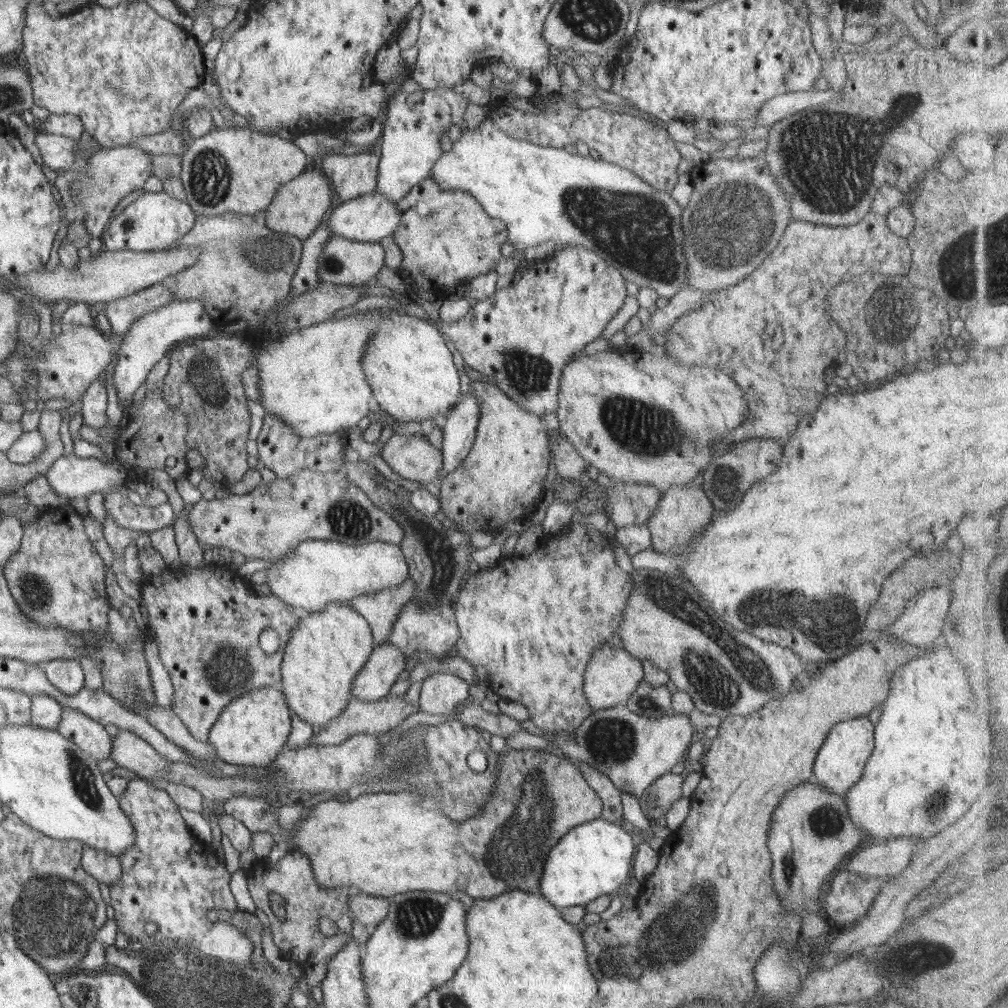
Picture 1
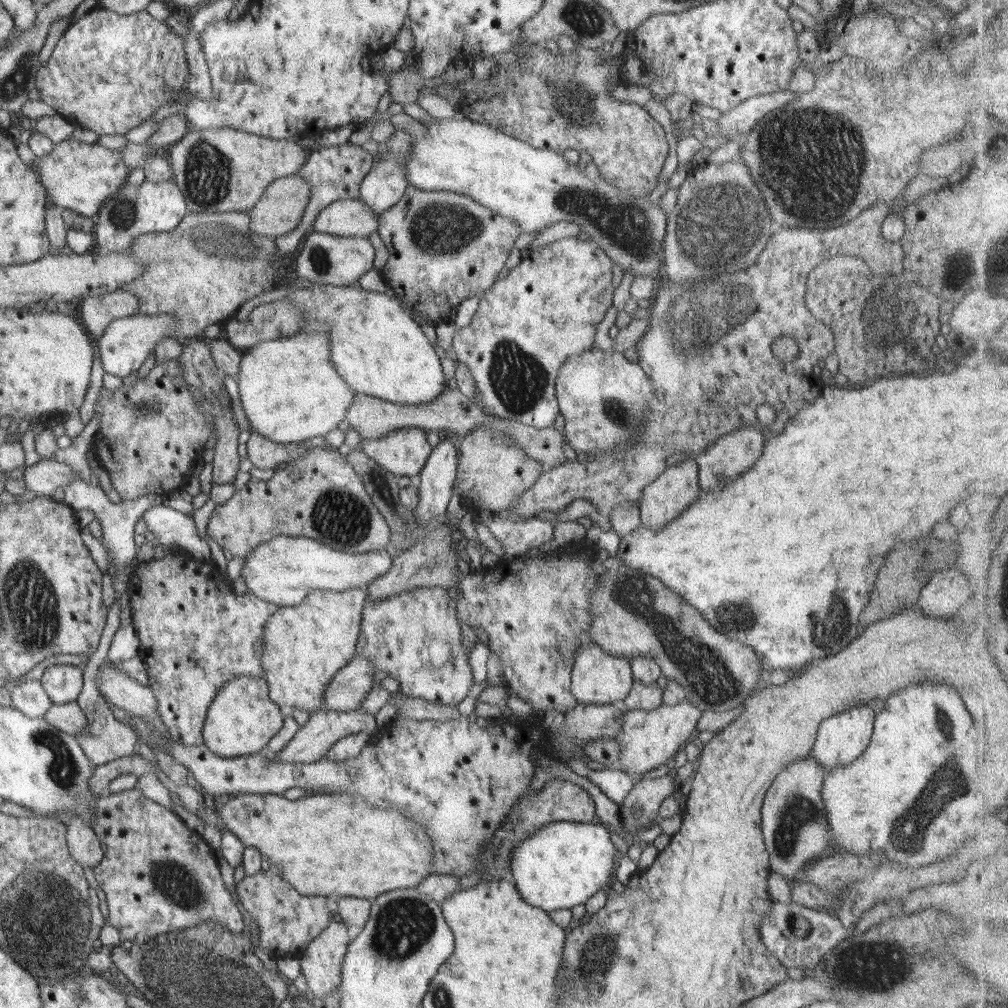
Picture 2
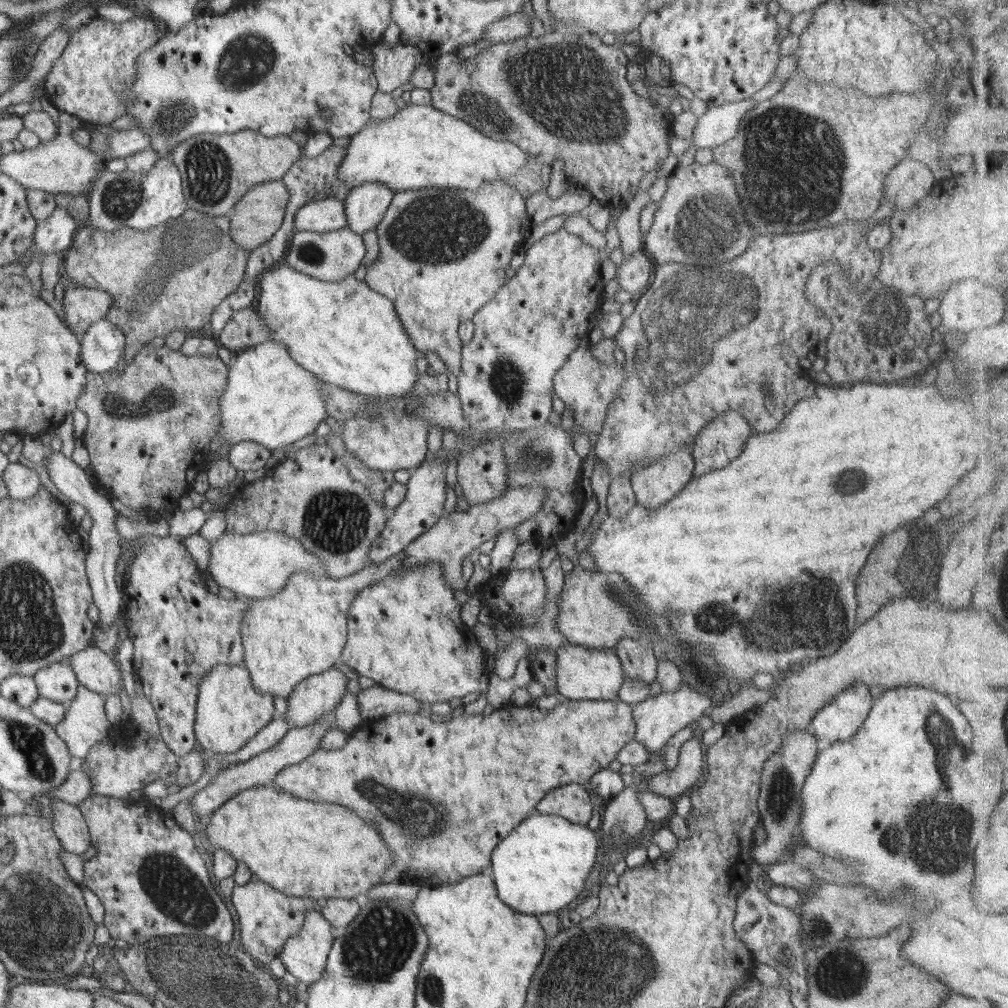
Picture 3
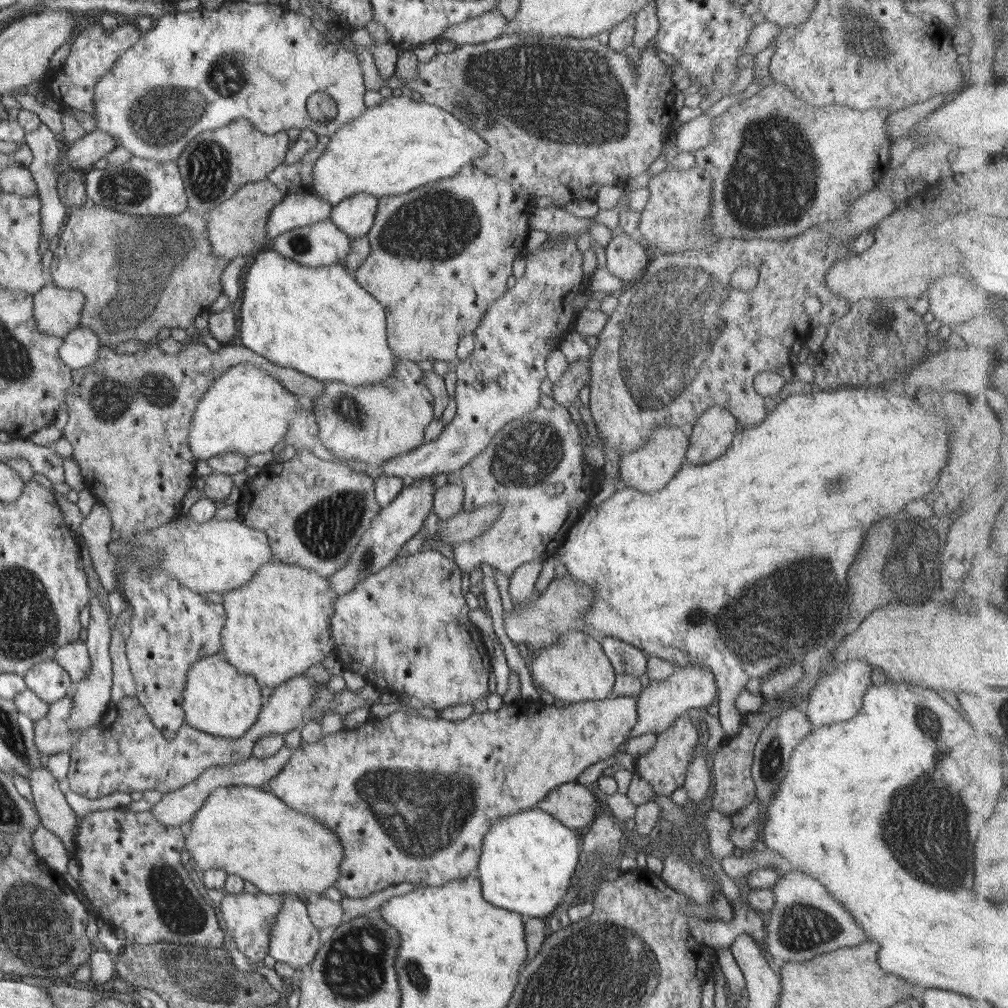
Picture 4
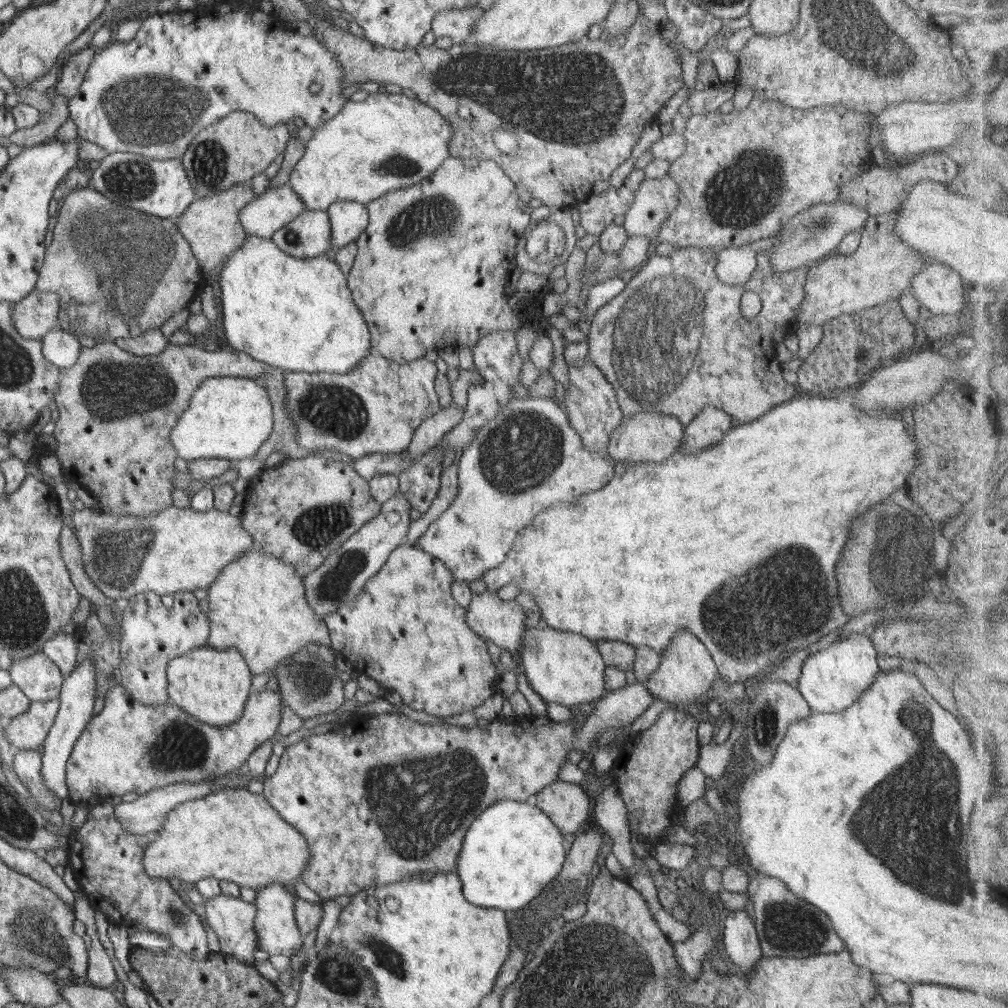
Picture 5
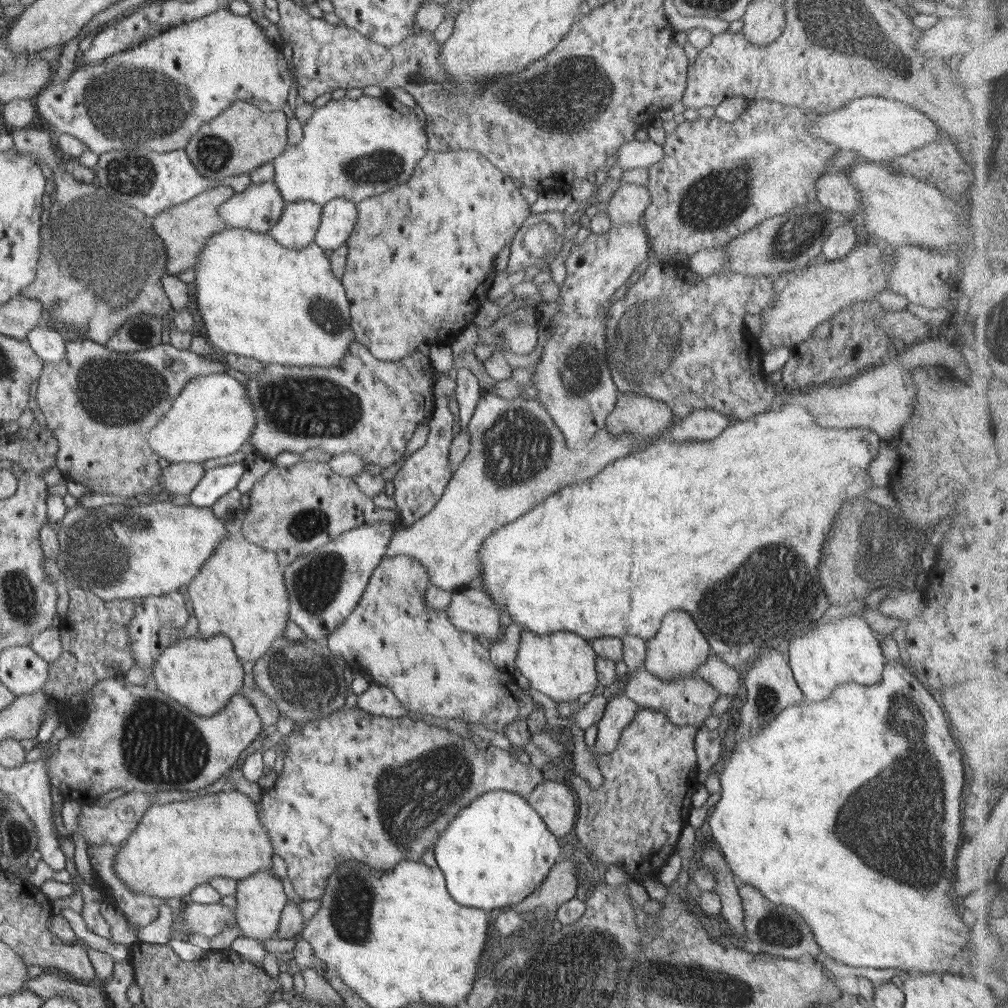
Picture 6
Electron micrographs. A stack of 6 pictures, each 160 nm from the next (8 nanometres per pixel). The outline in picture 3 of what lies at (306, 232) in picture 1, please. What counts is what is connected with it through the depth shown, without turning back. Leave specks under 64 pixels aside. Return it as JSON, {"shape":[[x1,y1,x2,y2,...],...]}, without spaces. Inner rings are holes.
{"shape":[[282,180,266,181,250,188,228,214,230,217,230,234,234,238,234,242,243,246,244,249,250,250,266,242,284,222,290,195,288,187]]}

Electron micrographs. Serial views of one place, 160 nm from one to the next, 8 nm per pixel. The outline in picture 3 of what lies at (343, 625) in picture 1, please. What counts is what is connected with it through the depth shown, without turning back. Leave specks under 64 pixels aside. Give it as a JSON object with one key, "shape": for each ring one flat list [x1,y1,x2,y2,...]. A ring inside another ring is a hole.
{"shape":[[403,551,370,563,344,579,332,579,304,570,294,572,278,594,250,599,241,635,244,666,249,670,254,688,260,694,288,698,302,680,336,666,347,641,349,608,354,597,363,588,396,572,402,560]]}

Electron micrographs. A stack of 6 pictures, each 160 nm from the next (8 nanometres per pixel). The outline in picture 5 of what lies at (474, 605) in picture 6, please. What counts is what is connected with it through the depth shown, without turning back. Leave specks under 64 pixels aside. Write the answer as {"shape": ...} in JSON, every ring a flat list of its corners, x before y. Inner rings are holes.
{"shape":[[485,591,473,593,466,610,466,622,478,636,494,642,514,656,520,652,527,627,526,613,519,603,505,601]]}

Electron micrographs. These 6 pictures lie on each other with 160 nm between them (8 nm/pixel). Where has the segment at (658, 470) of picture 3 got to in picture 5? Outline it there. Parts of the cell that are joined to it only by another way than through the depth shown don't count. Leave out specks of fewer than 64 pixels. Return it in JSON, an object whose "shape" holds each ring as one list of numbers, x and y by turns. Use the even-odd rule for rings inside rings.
{"shape":[[653,411,637,412,624,416,616,431,610,435,607,454,613,458,618,468,639,462,664,462,680,449,684,435,684,425,669,414,654,414]]}

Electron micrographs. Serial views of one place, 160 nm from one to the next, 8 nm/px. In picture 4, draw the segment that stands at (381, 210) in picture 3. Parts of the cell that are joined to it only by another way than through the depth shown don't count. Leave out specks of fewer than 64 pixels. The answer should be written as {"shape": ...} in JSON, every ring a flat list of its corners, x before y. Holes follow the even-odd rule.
{"shape":[[358,193,332,207,330,220,352,240,367,236,375,223,379,197]]}

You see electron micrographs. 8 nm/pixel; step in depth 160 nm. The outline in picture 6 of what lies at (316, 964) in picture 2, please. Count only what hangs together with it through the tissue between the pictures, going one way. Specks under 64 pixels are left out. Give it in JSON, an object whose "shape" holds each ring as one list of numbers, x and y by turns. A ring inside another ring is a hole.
{"shape":[[259,870,256,874,237,881,237,889,234,894,238,904,234,914,242,935,258,940,272,940,277,936,280,915,288,899,282,887,281,879,273,872]]}

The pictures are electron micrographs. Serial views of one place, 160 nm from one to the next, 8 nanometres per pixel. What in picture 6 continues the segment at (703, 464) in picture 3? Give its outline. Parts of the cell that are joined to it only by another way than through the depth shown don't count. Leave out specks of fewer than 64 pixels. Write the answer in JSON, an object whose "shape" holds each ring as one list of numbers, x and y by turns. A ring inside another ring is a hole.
{"shape":[[715,410,693,411,682,422,672,425,668,438,684,443,716,439,729,425,726,415]]}

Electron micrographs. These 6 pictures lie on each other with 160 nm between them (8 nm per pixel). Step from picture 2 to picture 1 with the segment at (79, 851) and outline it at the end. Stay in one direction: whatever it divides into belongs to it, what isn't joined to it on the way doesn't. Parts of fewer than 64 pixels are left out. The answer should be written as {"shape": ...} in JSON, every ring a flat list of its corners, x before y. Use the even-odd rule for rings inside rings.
{"shape":[[84,846,82,851,82,866,93,875,98,882,112,884,121,879,121,861,115,855]]}

